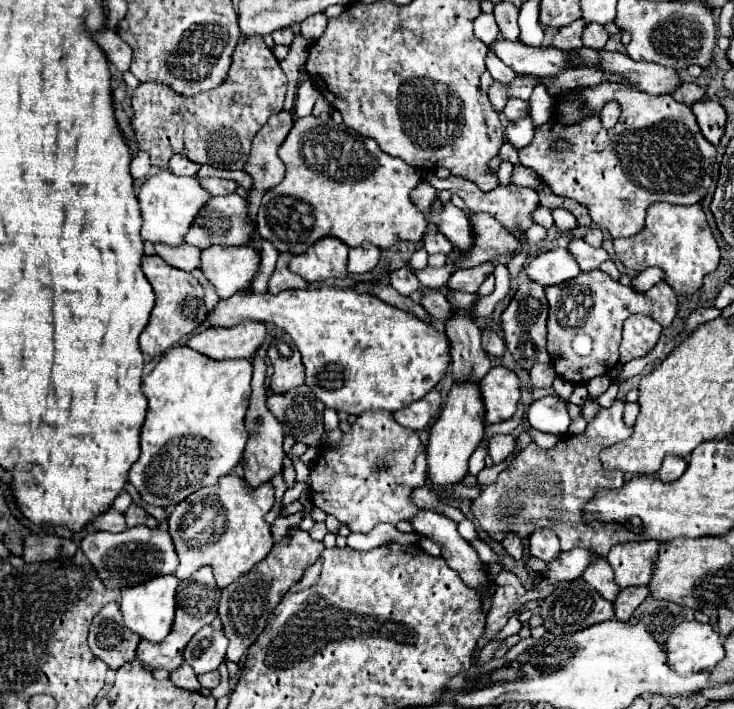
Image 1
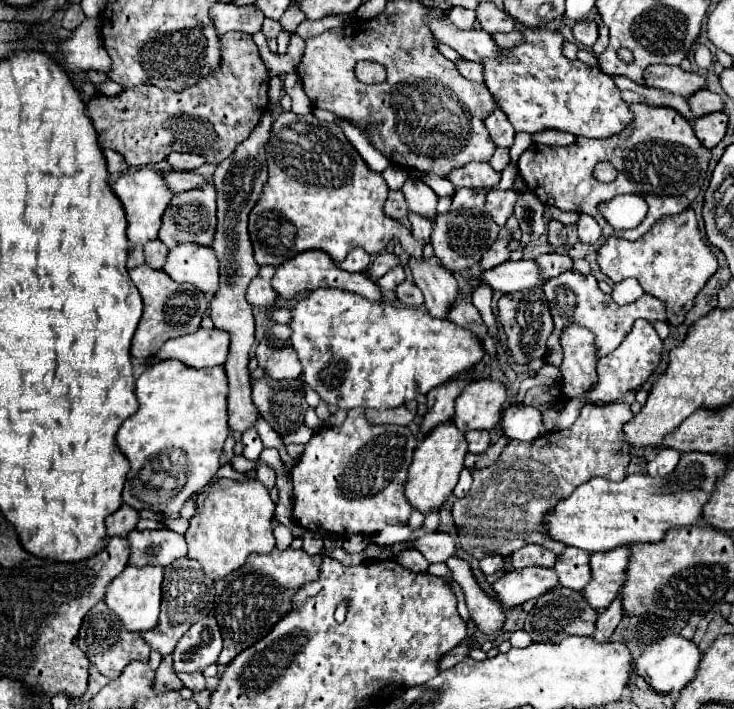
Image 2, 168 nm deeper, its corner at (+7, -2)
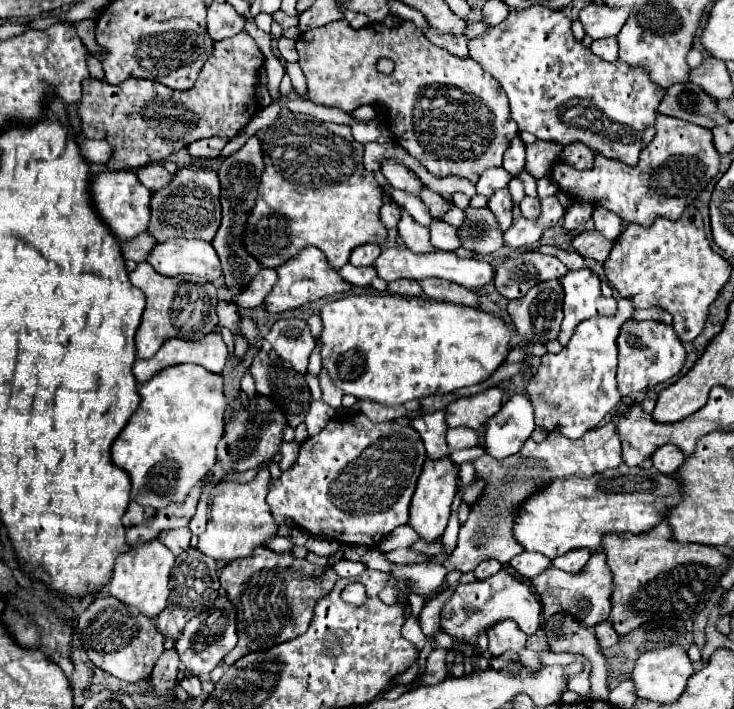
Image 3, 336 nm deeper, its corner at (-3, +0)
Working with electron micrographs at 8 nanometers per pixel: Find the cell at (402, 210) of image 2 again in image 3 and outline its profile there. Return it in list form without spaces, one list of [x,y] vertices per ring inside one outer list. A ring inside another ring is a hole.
[[[386,202],[382,208],[380,208],[380,220],[382,224],[392,230],[396,224],[398,224],[398,218],[400,218],[400,208],[392,202]]]

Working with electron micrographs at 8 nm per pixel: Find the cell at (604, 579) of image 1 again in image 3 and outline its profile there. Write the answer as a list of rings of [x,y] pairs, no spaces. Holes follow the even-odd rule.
[[[570,550],[570,554],[562,554],[562,556],[554,558],[552,566],[556,566],[558,570],[576,574],[576,572],[580,572],[586,566],[588,558],[590,558],[588,550]]]

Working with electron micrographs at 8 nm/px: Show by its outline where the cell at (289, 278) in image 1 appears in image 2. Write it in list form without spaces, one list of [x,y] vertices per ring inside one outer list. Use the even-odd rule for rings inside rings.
[[[262,266],[260,274],[250,282],[248,292],[246,292],[246,300],[252,306],[272,306],[278,298],[276,290],[272,288],[272,276],[274,276],[274,266]]]

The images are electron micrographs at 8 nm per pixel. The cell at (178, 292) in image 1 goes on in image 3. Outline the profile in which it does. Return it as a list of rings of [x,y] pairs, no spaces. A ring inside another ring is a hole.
[[[148,262],[138,264],[134,272],[130,272],[130,282],[140,288],[146,296],[146,308],[142,314],[140,328],[136,332],[136,354],[138,358],[150,358],[158,352],[162,342],[170,338],[182,338],[182,340],[200,340],[202,336],[214,332],[218,326],[216,316],[216,288],[194,276],[176,276],[168,278],[158,274]]]

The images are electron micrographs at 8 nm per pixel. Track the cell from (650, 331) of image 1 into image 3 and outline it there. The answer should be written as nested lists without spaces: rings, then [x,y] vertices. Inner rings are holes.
[[[628,320],[618,334],[618,390],[626,398],[634,392],[648,390],[668,378],[676,376],[684,366],[684,346],[678,340],[672,326],[662,322],[638,322]]]

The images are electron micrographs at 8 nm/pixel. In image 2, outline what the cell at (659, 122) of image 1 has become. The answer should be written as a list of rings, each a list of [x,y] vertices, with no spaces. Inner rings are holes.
[[[632,104],[630,106],[634,120],[632,124],[628,124],[624,128],[624,132],[618,132],[616,136],[608,136],[604,140],[590,140],[590,138],[576,138],[574,144],[570,146],[544,146],[544,144],[532,144],[518,160],[518,170],[520,176],[524,178],[526,186],[544,202],[550,206],[556,206],[560,210],[570,210],[570,212],[578,212],[578,214],[590,214],[594,220],[598,220],[600,228],[602,228],[602,236],[620,236],[626,240],[638,240],[644,232],[648,232],[652,228],[652,224],[660,218],[660,216],[674,216],[680,214],[682,210],[686,210],[694,198],[698,196],[698,192],[702,190],[702,184],[706,180],[706,170],[708,170],[708,162],[710,162],[710,150],[704,148],[700,144],[700,140],[696,138],[692,124],[688,124],[688,120],[684,120],[684,116],[680,116],[680,112],[672,112],[672,108],[648,108],[648,104]],[[598,162],[610,162],[616,170],[618,176],[612,182],[600,182],[594,176],[594,168]],[[618,194],[636,194],[642,196],[648,204],[648,214],[646,218],[632,230],[614,230],[610,228],[610,224],[598,214],[596,204],[602,200],[610,200]]]

